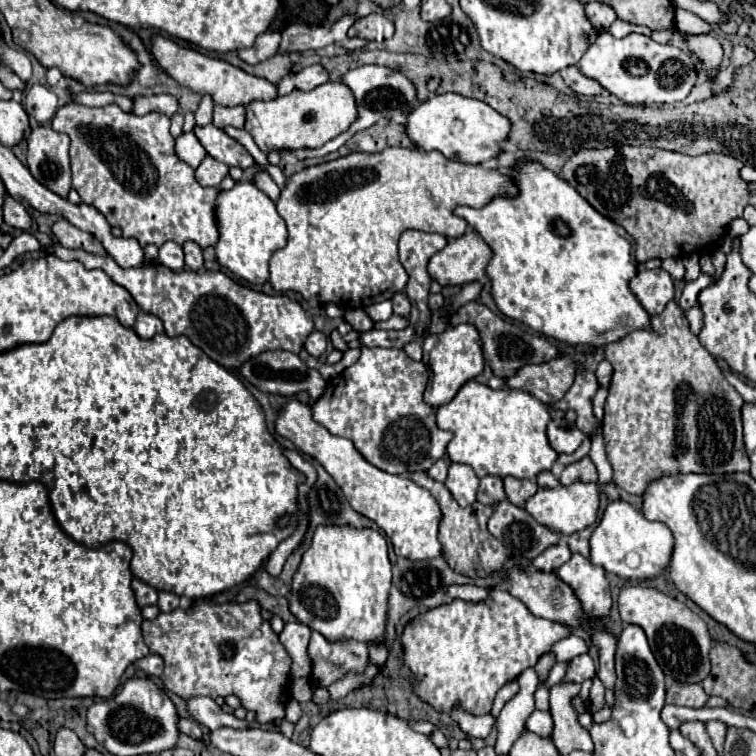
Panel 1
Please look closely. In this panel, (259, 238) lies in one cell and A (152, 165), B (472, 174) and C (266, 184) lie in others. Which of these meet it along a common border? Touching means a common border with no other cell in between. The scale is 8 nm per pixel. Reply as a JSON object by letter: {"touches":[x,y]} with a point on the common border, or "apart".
{"A":{"touches":[216,219]},"B":{"touches":[282,246]},"C":{"touches":[265,193]}}

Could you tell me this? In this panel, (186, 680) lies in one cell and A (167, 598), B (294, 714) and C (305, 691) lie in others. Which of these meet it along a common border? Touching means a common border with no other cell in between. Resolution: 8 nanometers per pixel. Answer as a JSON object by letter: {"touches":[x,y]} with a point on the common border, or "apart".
{"A":{"touches":[171,610]},"B":{"touches":[284,709]},"C":{"touches":[289,687]}}

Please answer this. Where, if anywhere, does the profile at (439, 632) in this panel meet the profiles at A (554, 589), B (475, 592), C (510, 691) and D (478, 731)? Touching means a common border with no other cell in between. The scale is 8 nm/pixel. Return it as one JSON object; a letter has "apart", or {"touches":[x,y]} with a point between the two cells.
{"A":{"touches":[534,614]},"B":{"touches":[471,601]},"C":{"touches":[497,692]},"D":{"touches":[467,710]}}

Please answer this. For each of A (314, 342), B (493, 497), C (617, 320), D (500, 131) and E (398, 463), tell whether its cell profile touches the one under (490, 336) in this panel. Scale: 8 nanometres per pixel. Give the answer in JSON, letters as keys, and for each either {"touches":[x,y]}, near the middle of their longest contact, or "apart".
{"A":"apart","B":"apart","C":{"touches":[536,333]},"D":"apart","E":"apart"}

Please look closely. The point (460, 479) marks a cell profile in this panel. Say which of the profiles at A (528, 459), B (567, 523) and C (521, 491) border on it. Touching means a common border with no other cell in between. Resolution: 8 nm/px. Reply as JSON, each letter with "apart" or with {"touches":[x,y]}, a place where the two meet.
{"A":{"touches":[469,466]},"B":"apart","C":"apart"}

